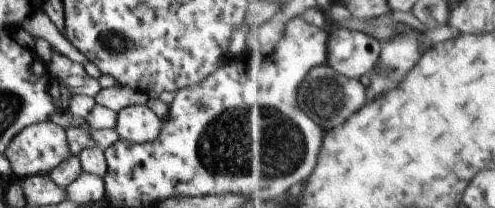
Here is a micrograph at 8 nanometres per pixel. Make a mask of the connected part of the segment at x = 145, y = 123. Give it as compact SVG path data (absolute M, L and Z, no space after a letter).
M133 104L117 113L116 132L122 140L144 144L155 141L164 121L145 104Z

